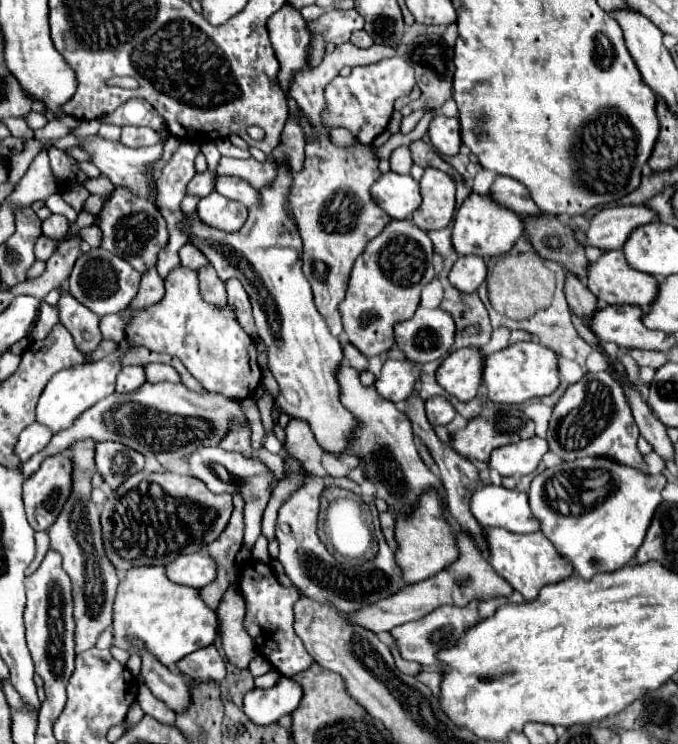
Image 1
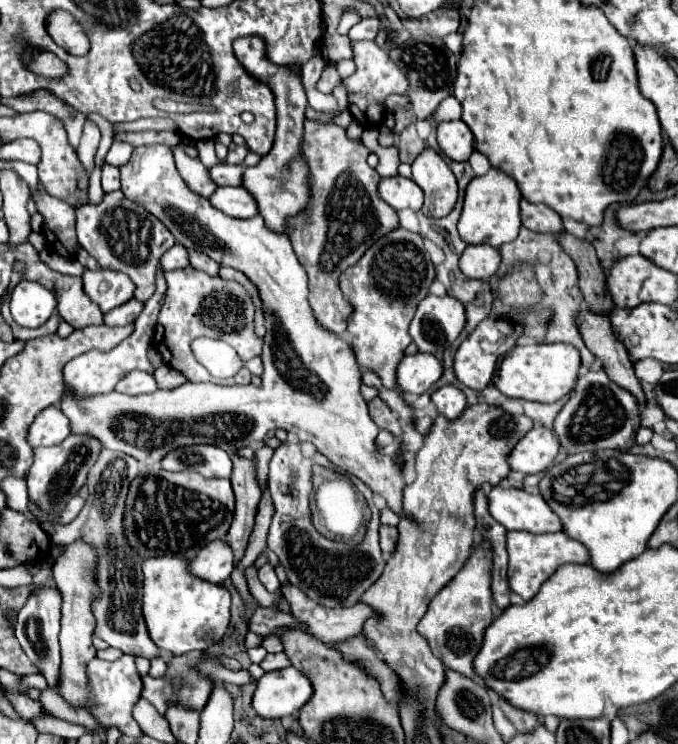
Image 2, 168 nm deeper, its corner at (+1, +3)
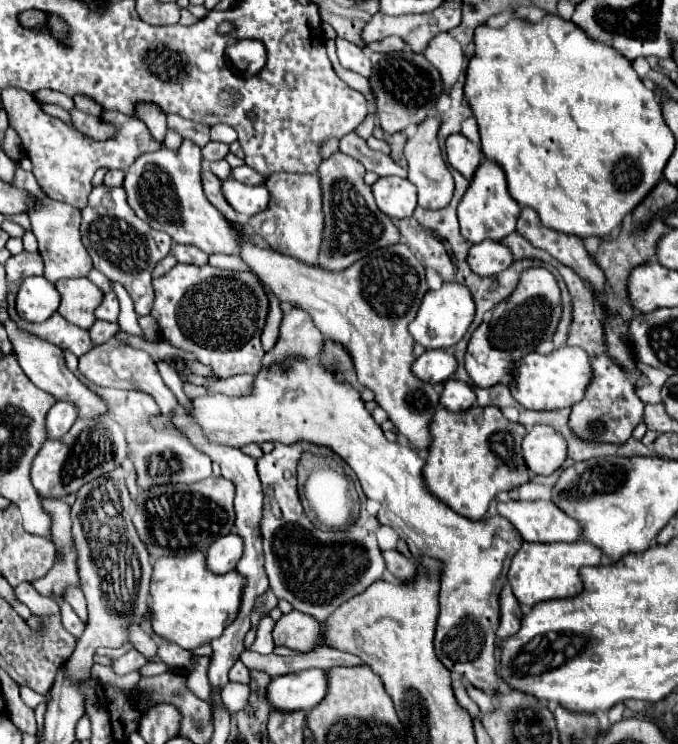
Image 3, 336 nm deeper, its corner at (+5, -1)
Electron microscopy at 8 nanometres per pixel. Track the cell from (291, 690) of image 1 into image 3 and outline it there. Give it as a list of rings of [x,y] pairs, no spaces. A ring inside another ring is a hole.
[[[306,669],[274,677],[266,687],[266,701],[276,711],[310,711],[326,695],[326,673]]]

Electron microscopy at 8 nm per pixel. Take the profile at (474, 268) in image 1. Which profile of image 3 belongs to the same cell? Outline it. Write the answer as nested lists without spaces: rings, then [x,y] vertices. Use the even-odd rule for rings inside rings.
[[[488,239],[478,245],[472,245],[466,261],[476,275],[490,277],[490,275],[498,275],[500,271],[508,269],[514,259],[512,259],[510,249],[506,249],[502,243]]]

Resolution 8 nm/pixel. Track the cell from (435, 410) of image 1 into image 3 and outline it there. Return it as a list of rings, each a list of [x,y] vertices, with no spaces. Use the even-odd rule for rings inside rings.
[[[448,379],[444,383],[444,391],[440,393],[440,405],[452,413],[466,411],[474,403],[474,399],[476,399],[476,395],[470,389],[470,385],[456,381],[456,379]]]

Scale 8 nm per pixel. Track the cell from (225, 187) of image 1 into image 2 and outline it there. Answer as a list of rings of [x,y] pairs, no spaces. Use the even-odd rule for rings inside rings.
[[[254,35],[234,39],[234,55],[250,75],[274,87],[276,109],[278,109],[276,141],[272,151],[266,157],[262,157],[258,165],[244,169],[244,187],[258,199],[258,209],[266,221],[266,227],[274,233],[284,235],[288,231],[288,219],[304,213],[310,201],[310,169],[300,151],[302,137],[304,137],[304,111],[308,107],[308,99],[298,75],[286,75],[282,67],[274,67],[274,63],[266,59],[262,39]],[[258,43],[262,45],[262,53]]]

